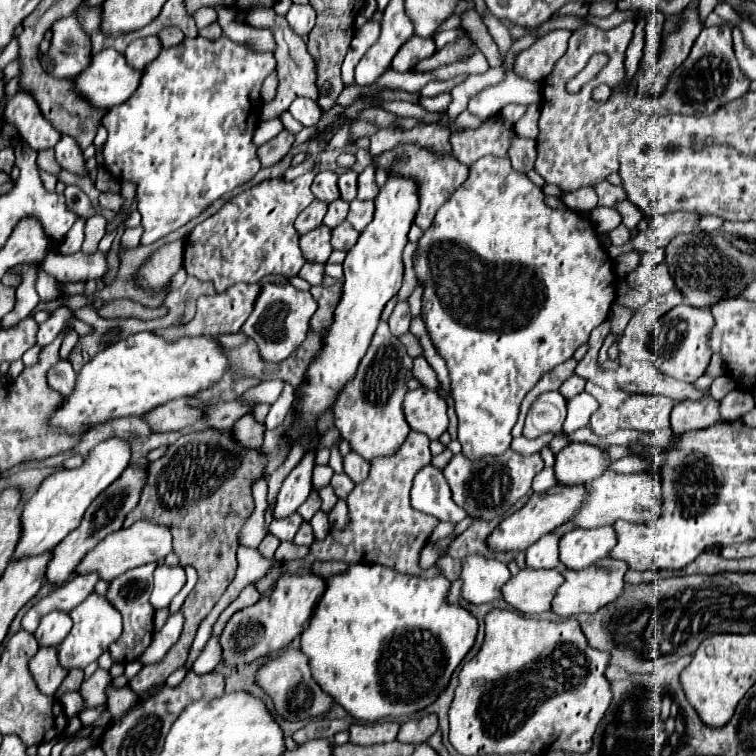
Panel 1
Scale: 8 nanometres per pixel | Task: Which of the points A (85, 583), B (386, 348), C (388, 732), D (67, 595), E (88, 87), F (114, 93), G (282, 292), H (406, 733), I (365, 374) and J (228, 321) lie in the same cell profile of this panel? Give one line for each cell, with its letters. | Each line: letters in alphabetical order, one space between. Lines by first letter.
A D
B I
C
E F
G
H
J

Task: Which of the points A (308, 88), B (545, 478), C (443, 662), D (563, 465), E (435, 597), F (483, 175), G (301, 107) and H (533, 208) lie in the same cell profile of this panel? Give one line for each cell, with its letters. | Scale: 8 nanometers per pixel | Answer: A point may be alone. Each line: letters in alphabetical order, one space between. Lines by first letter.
A
B
C E
D
F H
G

